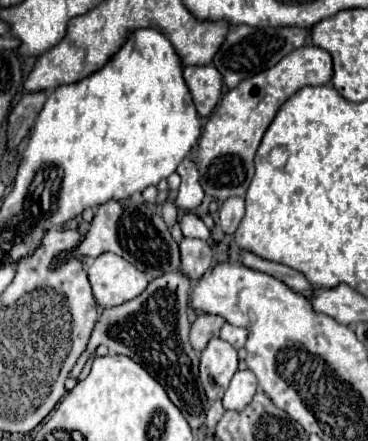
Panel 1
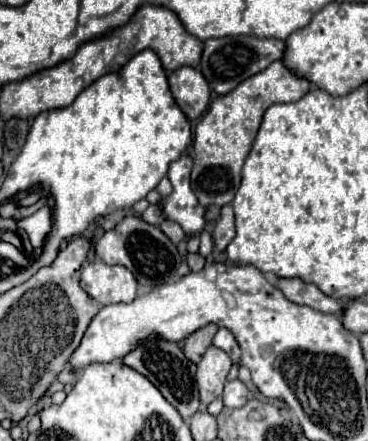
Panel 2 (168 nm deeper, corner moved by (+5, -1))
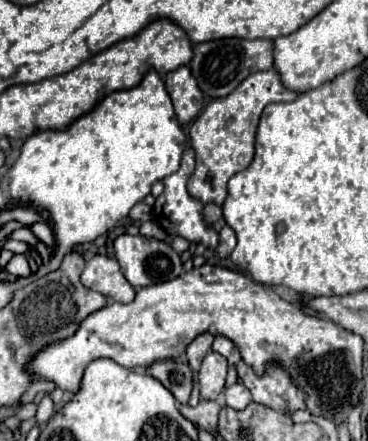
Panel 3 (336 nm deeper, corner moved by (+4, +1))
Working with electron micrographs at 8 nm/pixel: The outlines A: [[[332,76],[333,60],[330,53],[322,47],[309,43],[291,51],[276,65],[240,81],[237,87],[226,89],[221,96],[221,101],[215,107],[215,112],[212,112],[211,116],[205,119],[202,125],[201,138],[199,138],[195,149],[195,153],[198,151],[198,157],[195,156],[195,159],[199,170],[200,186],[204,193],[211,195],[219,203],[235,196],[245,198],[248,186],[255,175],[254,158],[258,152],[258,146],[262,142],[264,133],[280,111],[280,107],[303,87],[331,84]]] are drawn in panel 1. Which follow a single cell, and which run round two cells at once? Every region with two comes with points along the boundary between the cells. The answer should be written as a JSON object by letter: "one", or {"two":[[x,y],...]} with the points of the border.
{"A":"one"}

